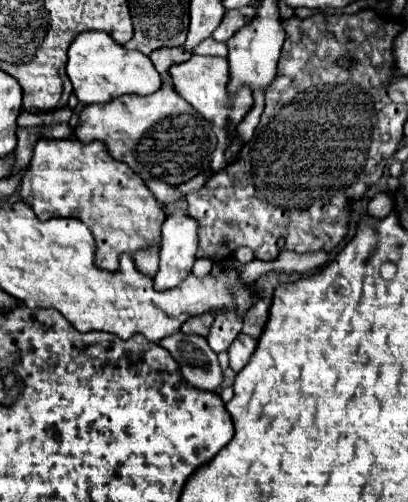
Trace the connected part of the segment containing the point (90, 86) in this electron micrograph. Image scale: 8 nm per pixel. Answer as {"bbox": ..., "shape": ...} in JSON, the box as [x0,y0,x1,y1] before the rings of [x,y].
{"bbox":[66,32,162,104],"shape":[[[82,32],[68,50],[66,72],[74,86],[74,94],[82,104],[110,102],[122,94],[148,96],[154,94],[162,82],[146,54],[126,50],[106,32]]]}

